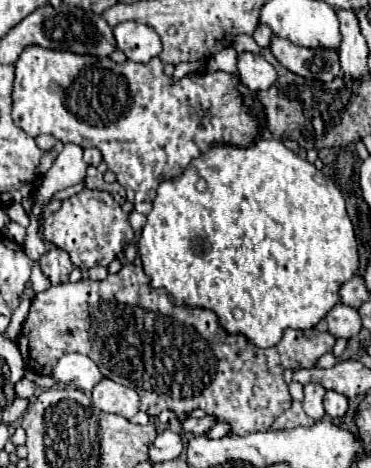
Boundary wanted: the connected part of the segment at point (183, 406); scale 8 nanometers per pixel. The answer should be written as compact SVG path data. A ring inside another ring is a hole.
M126 263L116 273L114 285L108 281L102 283L102 281L82 279L78 283L64 283L58 287L50 287L48 291L36 295L16 343L24 357L26 367L34 373L50 375L54 363L64 353L76 351L88 355L100 367L100 373L104 377L124 387L136 389L142 403L140 409L150 417L160 415L160 411L164 409L186 413L186 415L192 413L194 409L202 409L206 415L216 417L218 423L228 423L230 425L228 433L236 433L242 437L256 431L268 431L272 421L290 407L292 397L282 377L284 369L302 369L302 367L312 369L322 353L334 349L336 337L332 337L330 333L320 333L316 329L306 329L306 331L286 329L278 345L260 349L242 335L228 335L218 325L218 319L212 311L176 307L164 289L154 289L150 285L150 279L144 273L142 265ZM202 317L206 319L206 333L202 333L198 323L194 321Z

